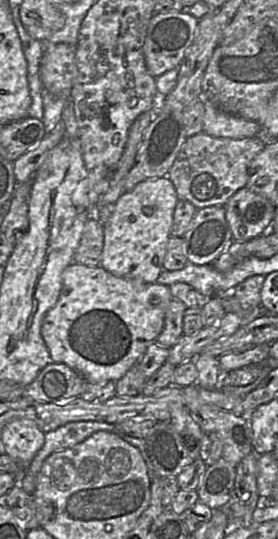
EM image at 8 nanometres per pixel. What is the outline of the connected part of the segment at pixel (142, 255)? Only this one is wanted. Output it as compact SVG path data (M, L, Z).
M168 176L143 181L131 191L124 193L116 202L114 212L103 224L104 246L100 266L111 274L144 283L156 283L163 271L173 217L179 199Z

